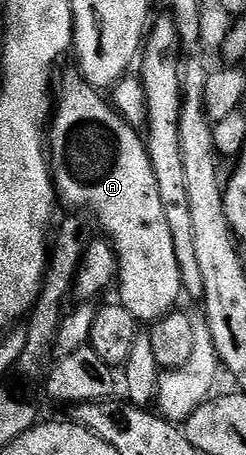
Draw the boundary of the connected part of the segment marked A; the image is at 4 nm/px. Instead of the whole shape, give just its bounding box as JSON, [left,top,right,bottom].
[46,71,182,323]

